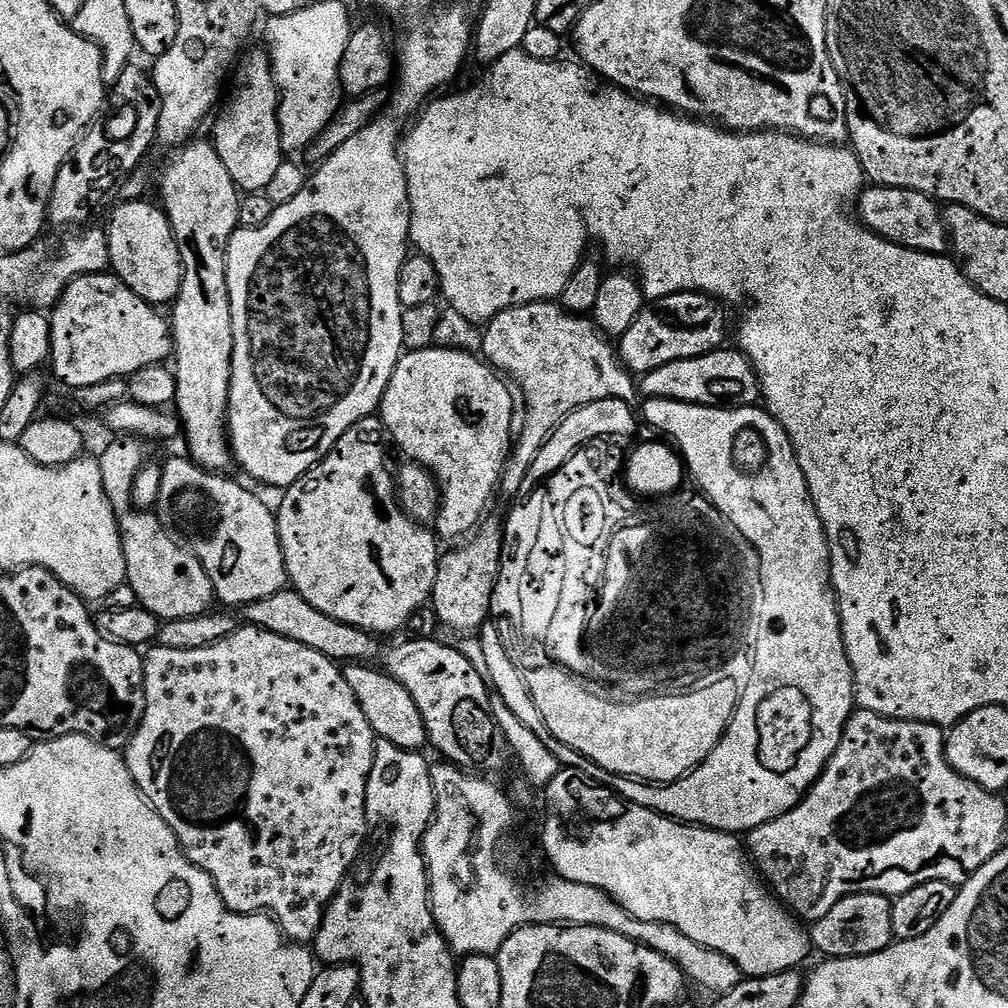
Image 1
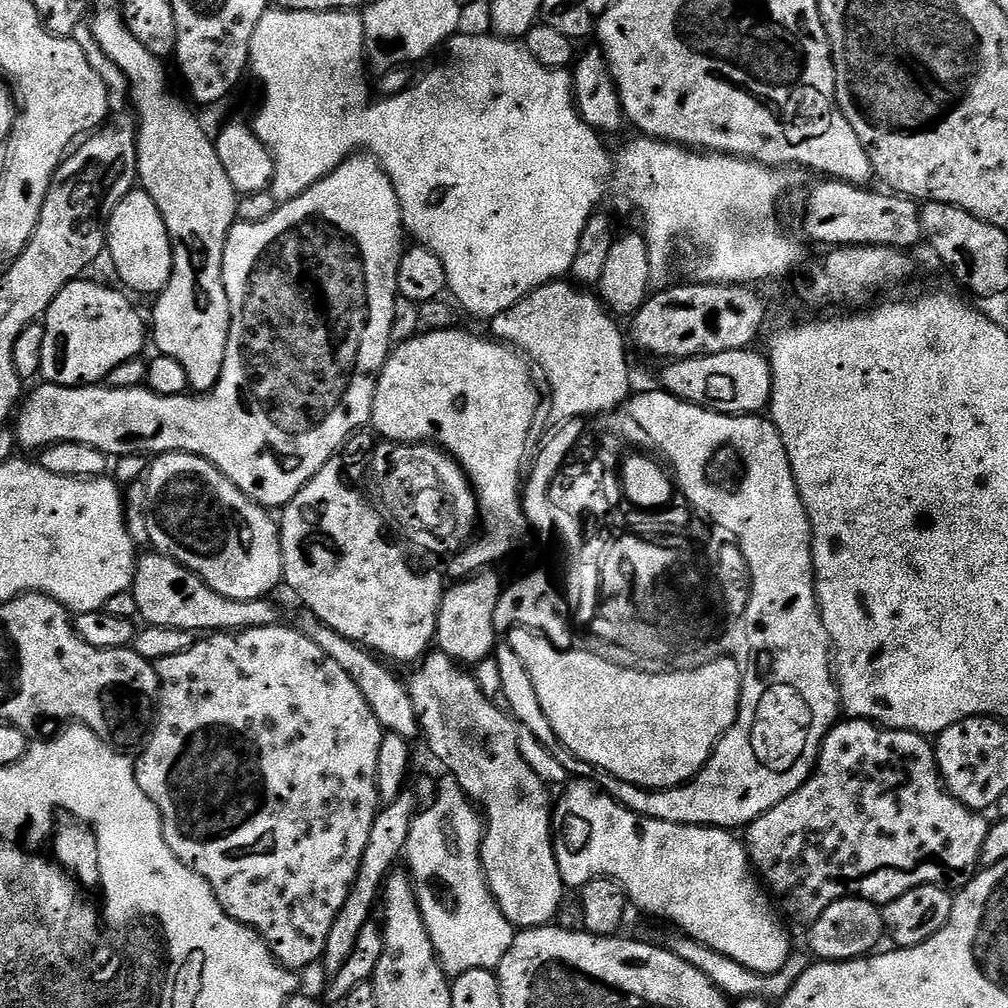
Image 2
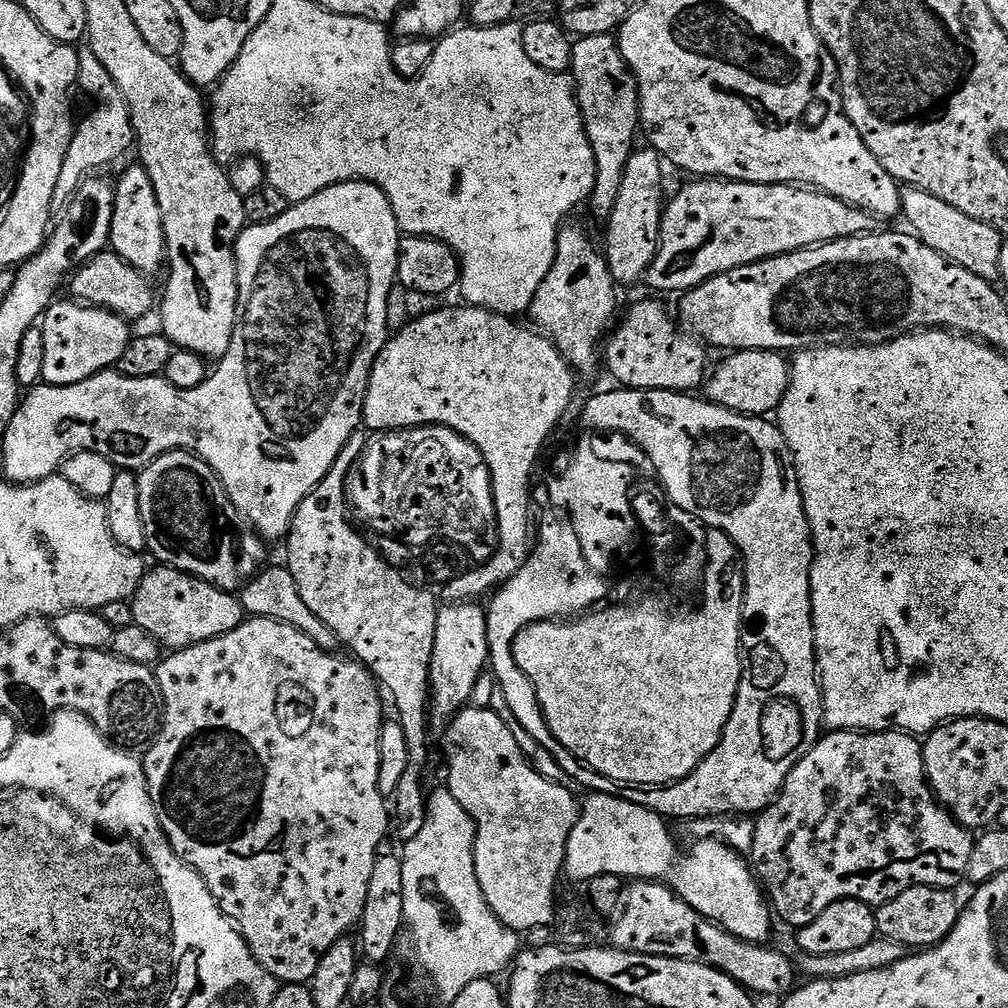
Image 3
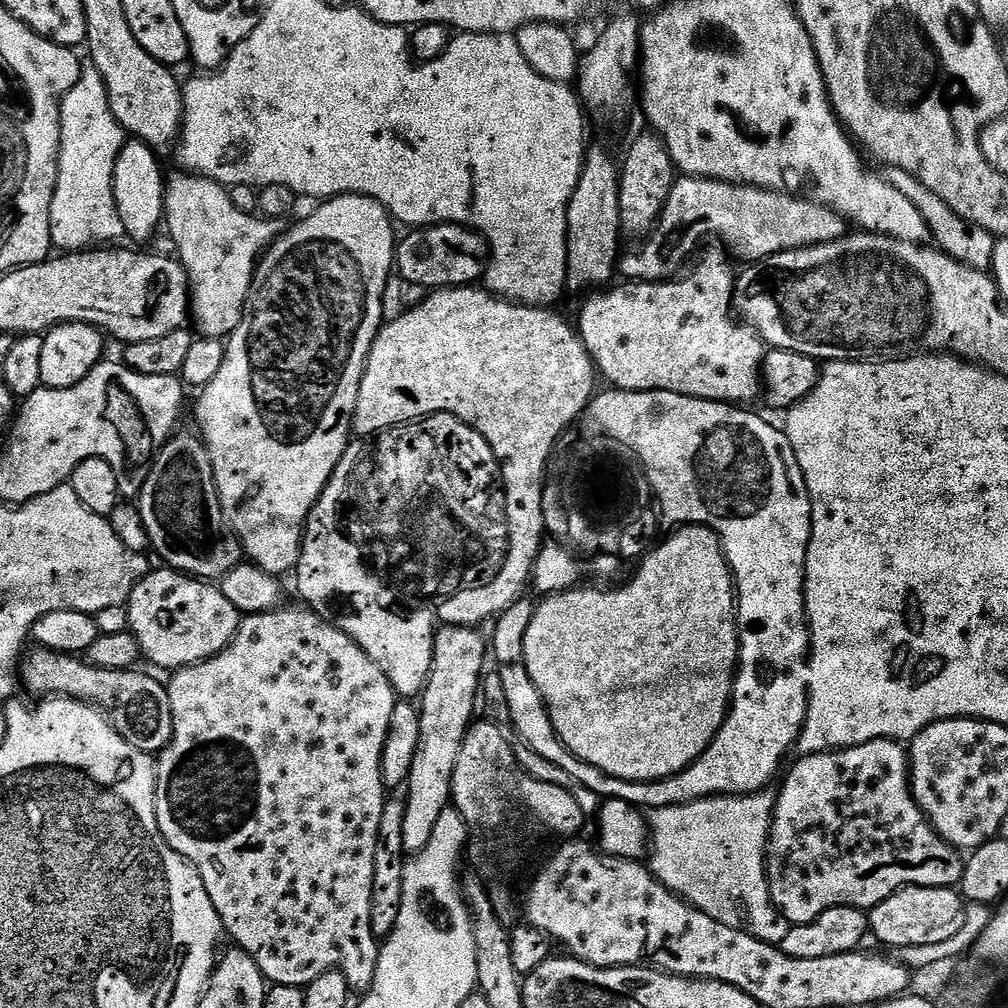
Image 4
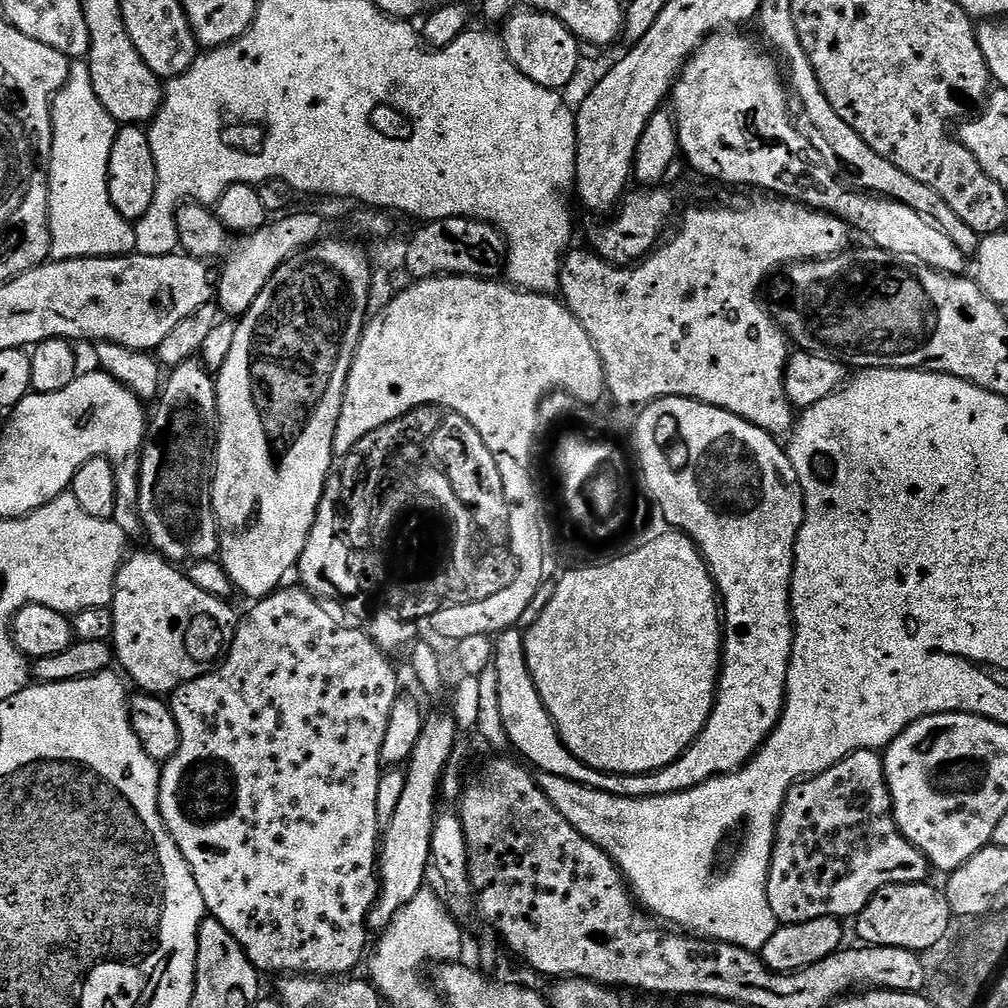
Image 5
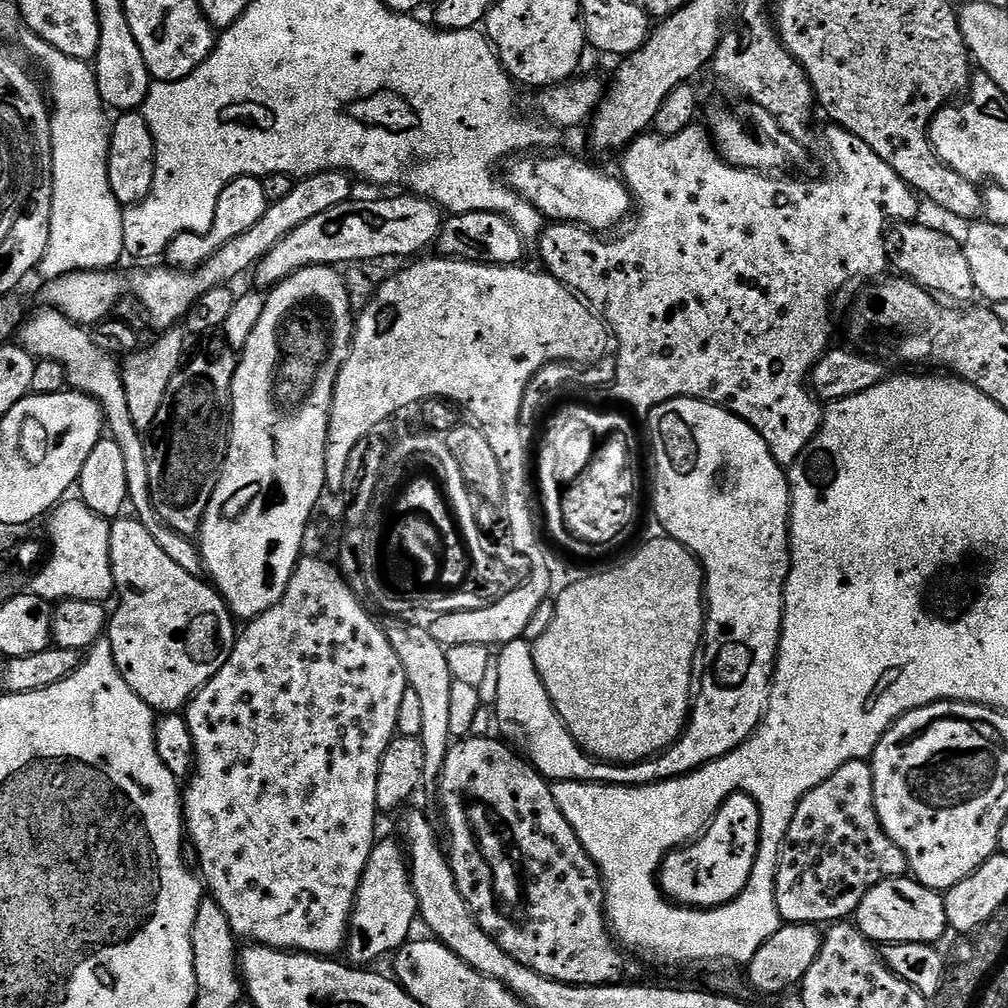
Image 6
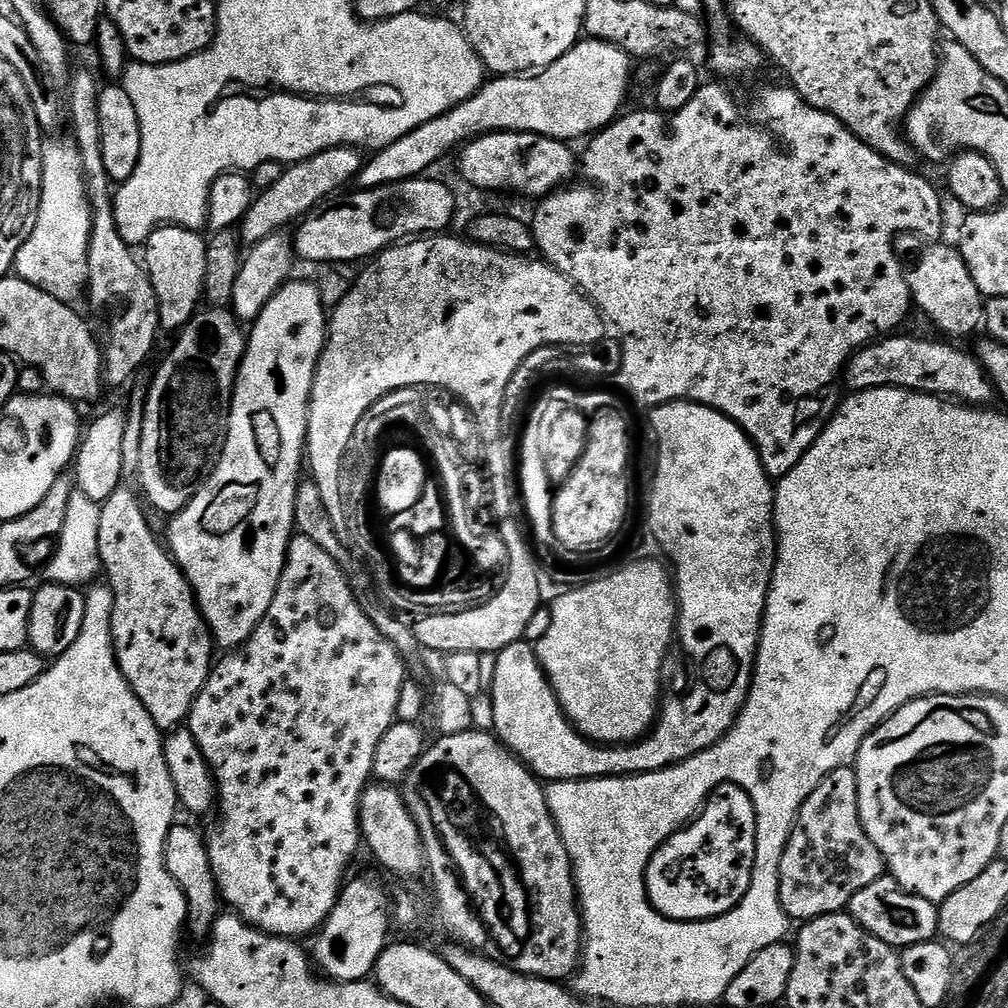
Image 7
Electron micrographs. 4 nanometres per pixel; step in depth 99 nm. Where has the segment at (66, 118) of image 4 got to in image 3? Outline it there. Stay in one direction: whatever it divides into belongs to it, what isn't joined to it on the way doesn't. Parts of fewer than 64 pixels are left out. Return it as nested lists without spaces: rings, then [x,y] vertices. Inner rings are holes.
[[[90,50],[80,52],[79,83],[100,84],[100,89],[96,92],[100,105],[81,124],[79,121],[75,125],[70,148],[66,150],[66,162],[62,162],[62,175],[59,176],[56,187],[56,198],[60,202],[67,201],[76,193],[81,180],[88,179],[97,170],[104,170],[107,164],[114,163],[128,147],[131,149],[134,144],[132,119],[124,101],[124,93],[116,89],[116,83],[110,78],[110,74]]]

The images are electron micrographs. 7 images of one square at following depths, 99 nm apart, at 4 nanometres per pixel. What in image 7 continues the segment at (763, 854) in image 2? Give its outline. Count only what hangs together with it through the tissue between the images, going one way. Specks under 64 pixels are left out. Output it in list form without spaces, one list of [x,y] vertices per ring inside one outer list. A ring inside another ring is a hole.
[[[855,767],[839,768],[829,774],[806,798],[800,807],[796,824],[792,828],[792,836],[788,840],[786,850],[780,863],[780,901],[789,921],[807,922],[818,919],[831,912],[844,912],[849,902],[870,882],[879,880],[885,875],[884,859],[870,842],[866,830],[862,826],[862,818],[858,810],[858,782]]]

